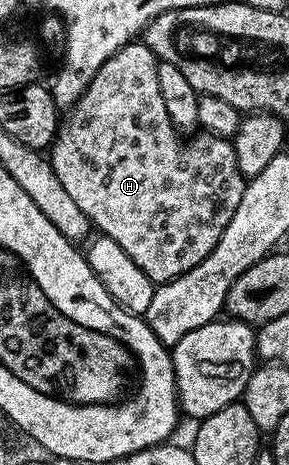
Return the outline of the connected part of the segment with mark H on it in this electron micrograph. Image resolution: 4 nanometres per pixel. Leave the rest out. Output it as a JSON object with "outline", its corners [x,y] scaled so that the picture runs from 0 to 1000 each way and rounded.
{"outline":[[[457,88],[405,105],[405,114],[391,114],[391,123],[377,123],[377,131],[363,131],[363,140],[336,148],[336,161],[322,166],[322,174],[308,174],[308,191],[294,191],[260,228],[228,241],[225,254],[204,267],[190,303],[170,318],[176,359],[197,372],[197,389],[211,389],[211,398],[225,398],[228,411],[239,413],[239,424],[266,432],[266,449],[294,458],[332,499],[405,518],[405,527],[419,527],[419,535],[433,535],[433,544],[446,544],[446,553],[460,553],[460,561],[474,561],[474,570],[488,570],[488,578],[502,578],[502,587],[543,613],[599,604],[626,596],[626,587],[654,587],[668,570],[696,570],[696,561],[709,561],[709,553],[723,553],[723,544],[751,535],[751,518],[765,518],[765,501],[779,501],[792,475],[806,475],[806,458],[820,458],[820,441],[834,441],[834,424],[858,398],[858,387],[820,355],[820,329],[799,299],[720,286],[689,286],[675,295],[664,308],[633,310],[637,292],[609,282],[606,271],[585,260],[585,243],[571,239],[571,215],[557,211],[557,191],[543,185],[540,123],[495,90]]]}

